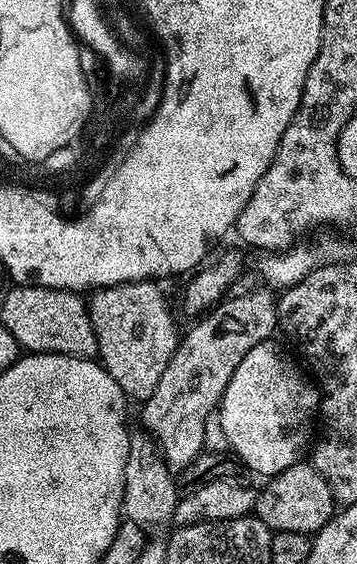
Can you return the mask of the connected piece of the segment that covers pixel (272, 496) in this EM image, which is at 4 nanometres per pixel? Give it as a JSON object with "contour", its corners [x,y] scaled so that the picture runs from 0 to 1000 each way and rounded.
{"contour":[[[838,819],[807,826],[807,833],[776,837],[754,846],[745,858],[711,881],[709,913],[756,936],[759,945],[826,943],[868,950],[891,943],[941,913],[941,895],[930,883],[930,869],[919,869],[919,855],[896,848],[877,821]]]}

